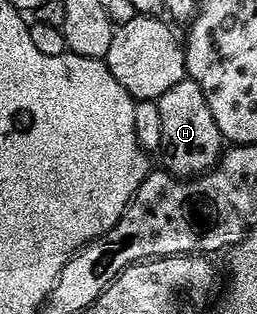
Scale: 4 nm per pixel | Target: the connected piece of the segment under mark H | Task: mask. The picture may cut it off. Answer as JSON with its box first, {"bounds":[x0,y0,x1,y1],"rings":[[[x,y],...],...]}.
{"bounds":[156,77,223,177],"rings":[[[187,77],[175,85],[175,89],[167,89],[167,93],[156,100],[156,105],[159,118],[163,120],[161,151],[165,155],[164,170],[174,177],[196,177],[212,171],[221,161],[223,140],[219,125],[215,125],[215,117],[211,114],[211,105],[207,105],[207,97],[203,97],[203,89]]]}

